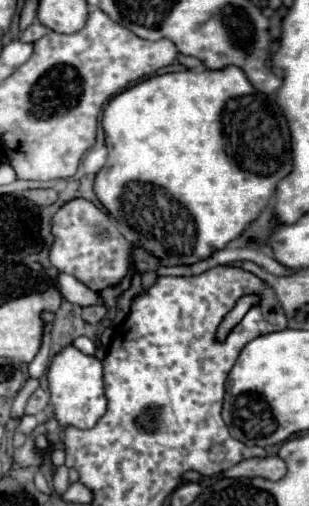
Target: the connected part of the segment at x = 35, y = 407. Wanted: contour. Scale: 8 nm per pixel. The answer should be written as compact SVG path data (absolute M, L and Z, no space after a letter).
M37 388L37 390L33 392L33 396L29 398L29 402L27 402L25 414L37 414L37 412L41 412L47 404L49 404L49 394L47 394L45 390Z

